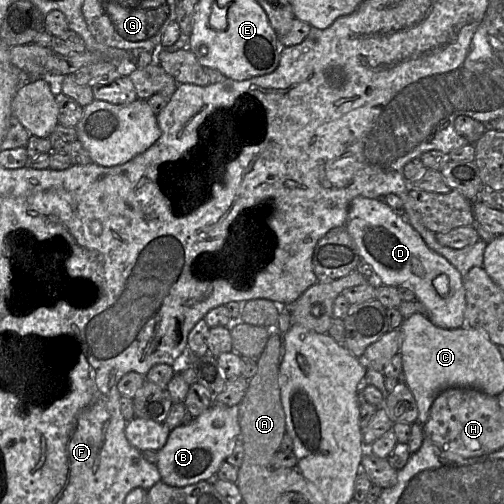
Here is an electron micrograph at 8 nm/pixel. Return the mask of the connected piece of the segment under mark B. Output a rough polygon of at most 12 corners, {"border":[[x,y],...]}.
{"border":[[214,404],[157,451],[161,482],[212,480],[239,435],[238,405]]}

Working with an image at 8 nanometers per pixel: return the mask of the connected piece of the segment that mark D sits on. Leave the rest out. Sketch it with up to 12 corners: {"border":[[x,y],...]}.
{"border":[[383,199],[345,227],[382,283],[407,287],[437,327],[465,326],[460,272]]}

